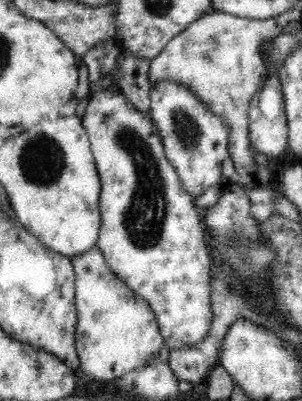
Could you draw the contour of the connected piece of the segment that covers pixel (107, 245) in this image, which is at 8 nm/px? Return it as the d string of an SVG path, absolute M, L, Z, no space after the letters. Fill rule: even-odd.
M114 86L102 89L101 91L90 91L88 104L86 105L85 113L81 117L84 129L88 134L90 140L91 152L94 156L96 168L100 175L100 184L102 184L102 190L100 190L100 214L101 214L101 226L100 235L97 243L97 248L104 254L106 258L106 265L110 266L112 273L118 276L120 281L124 282L130 291L142 296L148 303L148 306L152 309L156 319L159 323L161 335L164 338L165 344L172 349L188 349L188 347L194 347L198 345L202 339L208 337L210 333L210 327L212 327L212 307L210 293L210 267L212 267L212 255L209 251L207 233L204 227L204 221L202 220L203 213L197 211L195 205L195 199L188 194L188 191L184 190L178 173L174 170L174 166L168 161L165 156L164 146L157 132L157 128L154 127L154 121L150 118L150 115L144 115L138 108L134 107L132 102L126 99L120 91Z

